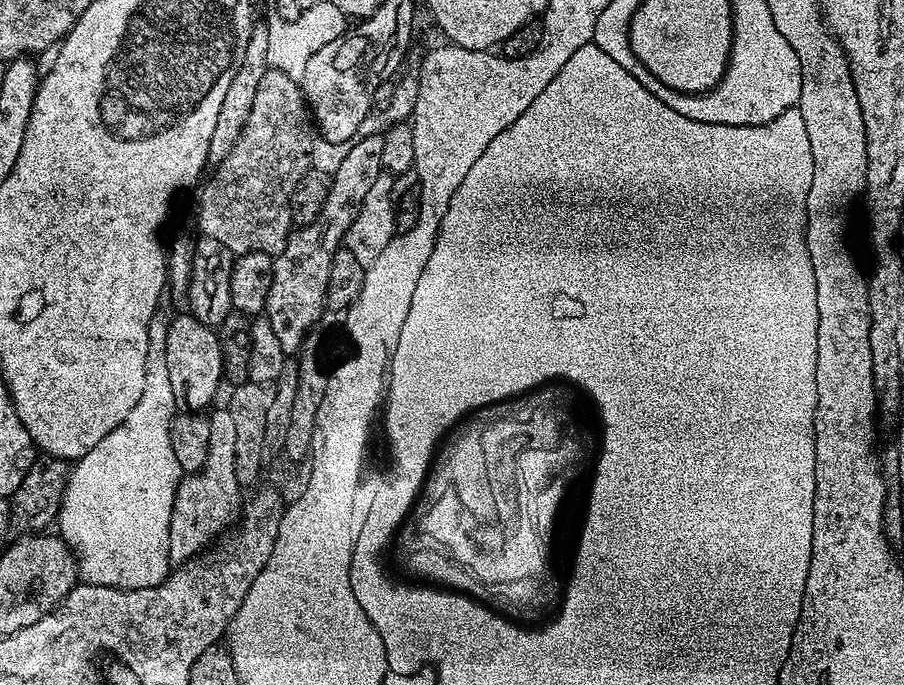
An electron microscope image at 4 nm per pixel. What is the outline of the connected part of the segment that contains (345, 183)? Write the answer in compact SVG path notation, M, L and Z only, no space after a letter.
M372 136L359 140L357 139L347 149L347 151L349 150L348 157L337 166L332 180L330 176L328 197L325 199L328 202L328 216L332 216L332 220L328 220L328 224L332 224L332 228L328 228L328 232L324 232L324 236L320 236L320 244L316 244L316 252L312 252L312 260L304 260L304 268L284 268L284 280L280 280L280 264L276 263L274 259L272 261L272 281L270 282L270 292L266 294L263 315L270 322L270 326L274 326L274 335L278 338L278 342L282 342L282 350L286 354L299 353L304 346L304 341L309 339L311 332L308 331L312 327L314 329L317 327L324 309L332 254L341 247L344 233L347 230L344 224L349 227L351 225L348 216L355 217L356 211L362 206L365 190L374 184L374 178L368 171L371 170L372 164L374 168L378 160L377 137L376 140Z

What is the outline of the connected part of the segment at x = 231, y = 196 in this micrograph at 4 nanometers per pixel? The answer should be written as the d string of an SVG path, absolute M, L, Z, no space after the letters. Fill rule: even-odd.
M275 70L265 71L264 77L258 84L258 90L255 91L253 106L250 108L249 117L246 118L245 125L242 126L237 142L233 149L226 155L226 158L220 164L215 165L214 173L208 181L203 181L204 189L200 192L200 201L196 204L196 220L200 223L200 232L210 238L218 238L218 242L222 242L222 246L226 246L226 250L241 256L242 254L250 254L251 252L261 252L262 254L270 254L275 258L286 246L288 235L292 232L294 225L292 215L290 214L290 194L294 194L294 186L298 186L298 182L310 171L308 159L312 156L312 132L314 136L314 124L310 119L310 108L306 103L306 96L300 93L301 85L297 81L292 80L286 74Z

